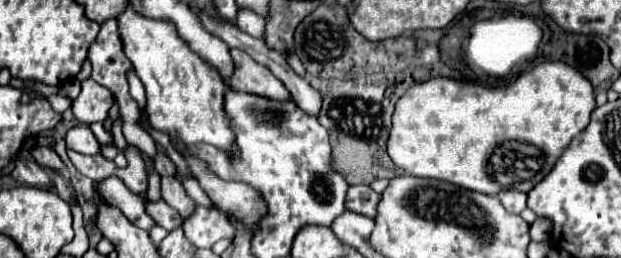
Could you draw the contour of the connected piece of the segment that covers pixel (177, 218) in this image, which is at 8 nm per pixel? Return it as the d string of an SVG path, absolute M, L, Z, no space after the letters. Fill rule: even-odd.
M159 200L157 204L147 202L147 212L149 212L151 218L153 218L159 226L163 226L167 232L173 232L175 228L183 226L183 222L185 222L185 218L183 218L177 210L173 210L171 206L167 206L163 200Z

